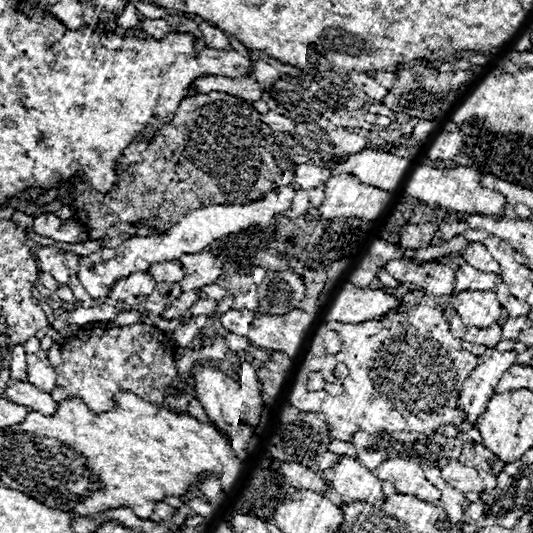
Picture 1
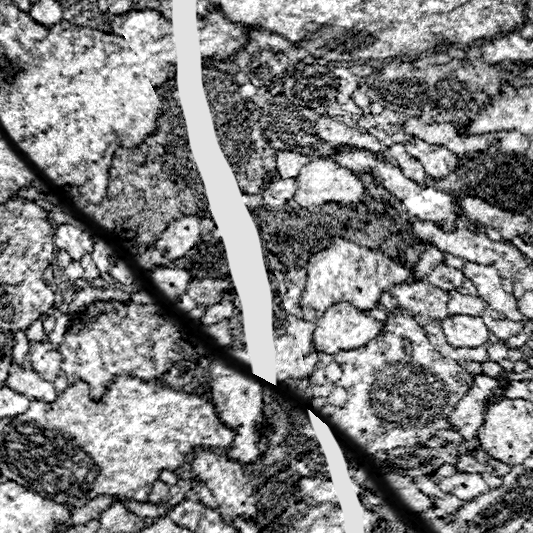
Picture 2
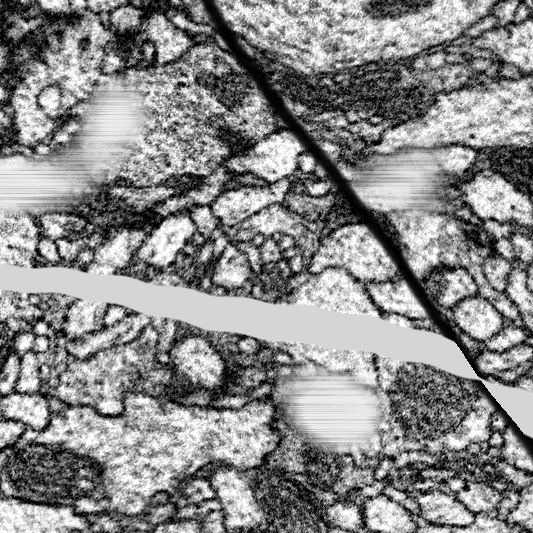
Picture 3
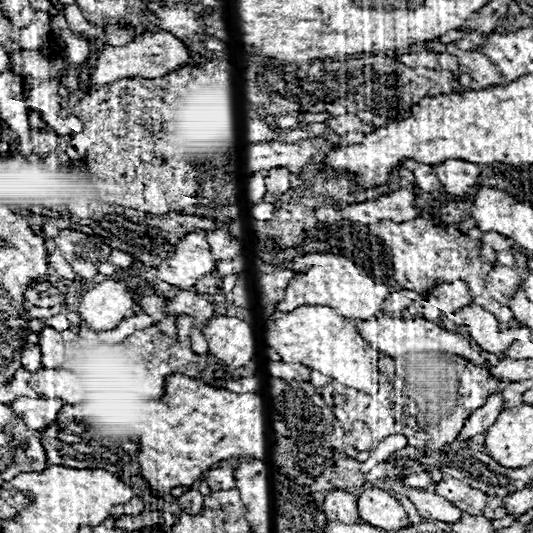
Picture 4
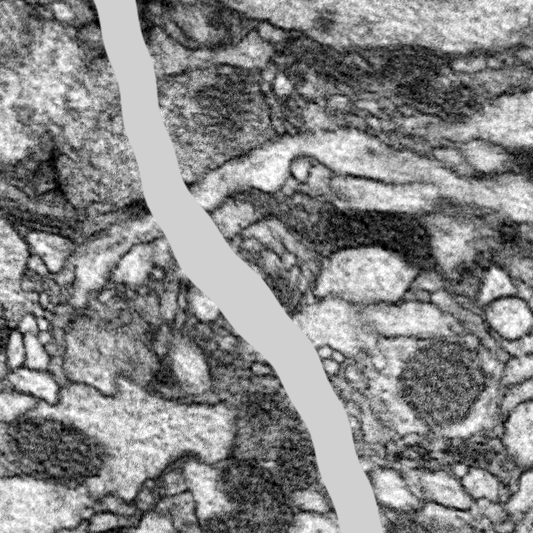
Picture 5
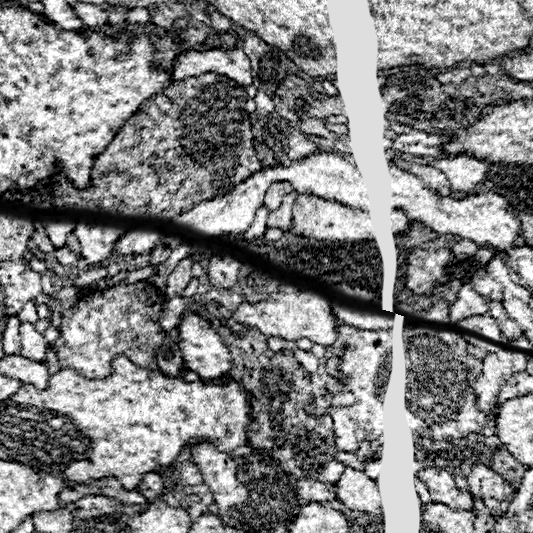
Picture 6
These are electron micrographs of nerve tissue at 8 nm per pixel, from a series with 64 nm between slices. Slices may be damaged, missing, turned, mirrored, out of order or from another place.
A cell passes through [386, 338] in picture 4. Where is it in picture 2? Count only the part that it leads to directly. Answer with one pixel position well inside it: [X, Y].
[340, 327]

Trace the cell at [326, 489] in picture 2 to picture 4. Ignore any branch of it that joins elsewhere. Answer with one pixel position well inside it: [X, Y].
[341, 507]

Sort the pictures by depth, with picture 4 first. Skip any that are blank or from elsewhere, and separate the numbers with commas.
4, 3, 5, 6, 1, 2

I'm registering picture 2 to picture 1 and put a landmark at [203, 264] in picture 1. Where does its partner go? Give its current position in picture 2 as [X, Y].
[180, 276]

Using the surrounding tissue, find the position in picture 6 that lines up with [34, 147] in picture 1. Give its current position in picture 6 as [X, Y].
[16, 149]

